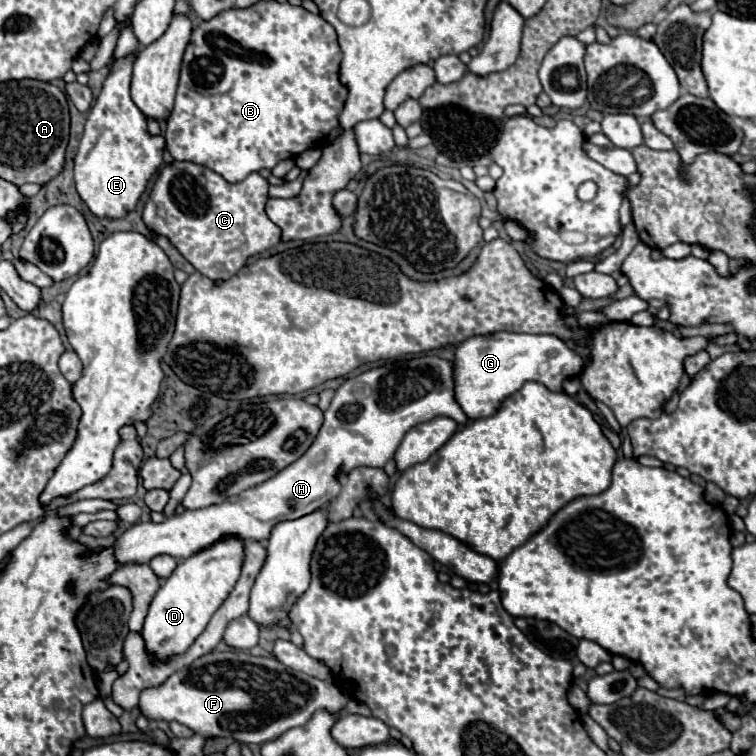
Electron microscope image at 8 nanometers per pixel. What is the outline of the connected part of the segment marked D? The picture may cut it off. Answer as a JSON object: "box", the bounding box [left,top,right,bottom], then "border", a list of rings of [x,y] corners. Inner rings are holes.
{"box":[141,536,245,658],"border":[[[225,536],[197,554],[181,560],[173,574],[163,580],[149,606],[149,614],[141,632],[147,644],[147,652],[155,654],[157,658],[169,658],[171,654],[181,654],[187,650],[233,590],[241,576],[243,562],[245,540],[239,536]]]}

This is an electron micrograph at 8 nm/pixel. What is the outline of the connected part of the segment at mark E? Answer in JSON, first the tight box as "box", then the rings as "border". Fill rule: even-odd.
{"box":[75,56,165,218],"border":[[[135,56],[113,62],[113,72],[107,76],[95,106],[89,110],[75,156],[77,192],[99,218],[123,218],[131,212],[139,196],[145,192],[147,182],[163,162],[165,138],[149,134],[145,114],[129,96],[133,60]]]}

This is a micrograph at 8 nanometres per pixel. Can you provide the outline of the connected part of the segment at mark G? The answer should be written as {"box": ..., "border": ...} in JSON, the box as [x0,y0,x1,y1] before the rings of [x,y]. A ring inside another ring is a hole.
{"box":[453,332,583,420],"border":[[[495,332],[489,336],[473,336],[457,346],[453,362],[455,398],[471,420],[495,414],[501,402],[529,380],[541,382],[553,392],[561,392],[563,382],[583,370],[583,358],[553,334]]]}

